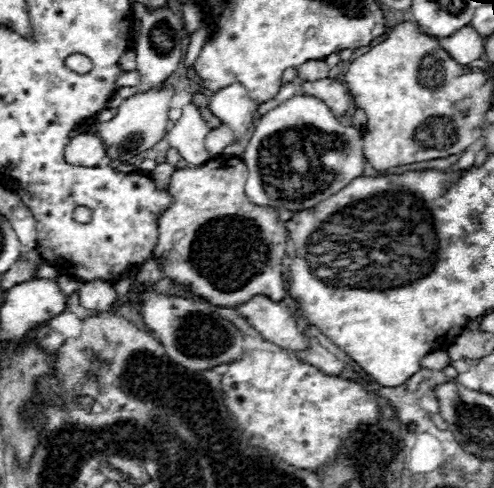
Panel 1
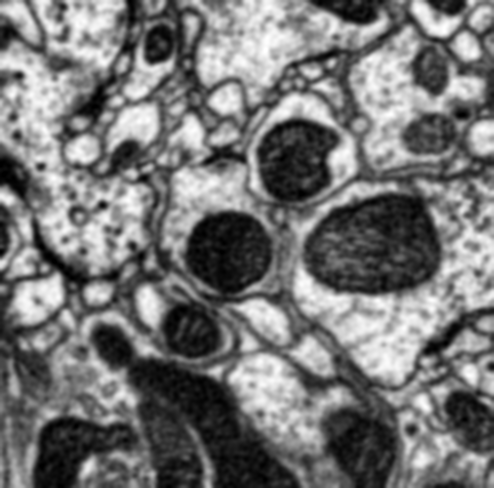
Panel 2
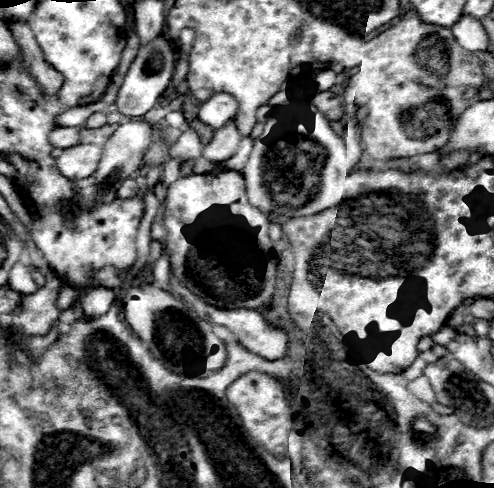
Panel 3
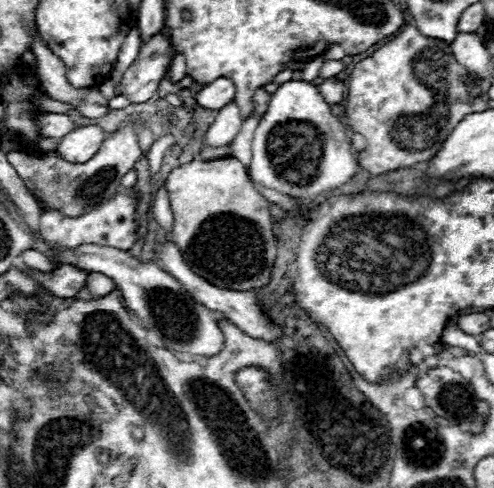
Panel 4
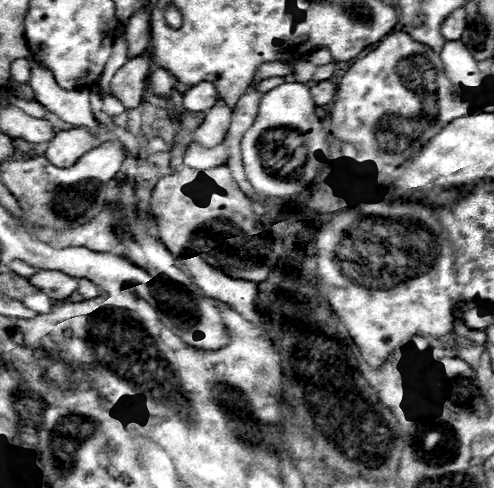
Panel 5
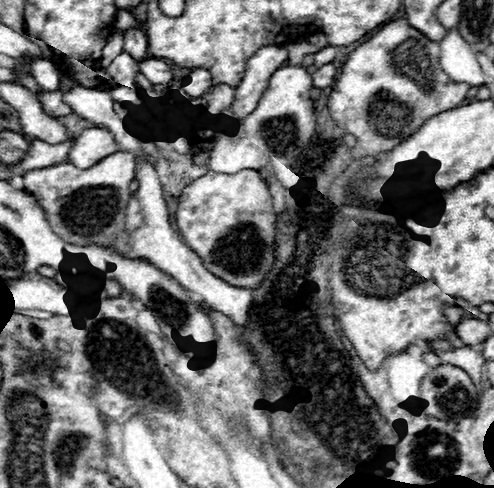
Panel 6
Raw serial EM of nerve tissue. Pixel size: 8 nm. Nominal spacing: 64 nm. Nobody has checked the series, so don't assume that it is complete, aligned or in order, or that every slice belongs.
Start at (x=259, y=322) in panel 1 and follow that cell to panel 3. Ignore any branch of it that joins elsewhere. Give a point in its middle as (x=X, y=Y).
(x=263, y=338)

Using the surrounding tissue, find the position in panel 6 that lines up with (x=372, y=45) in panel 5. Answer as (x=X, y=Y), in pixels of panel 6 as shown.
(x=371, y=33)

